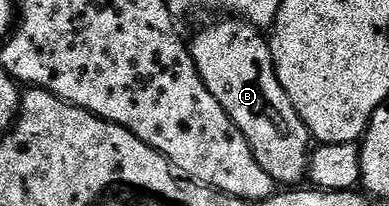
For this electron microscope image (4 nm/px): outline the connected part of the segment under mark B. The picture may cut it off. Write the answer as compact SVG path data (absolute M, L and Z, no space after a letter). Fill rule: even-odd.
M237 16L223 18L223 22L204 27L194 39L189 39L190 59L208 92L244 136L256 164L279 187L297 187L301 183L298 181L308 174L312 153L310 129L302 123L276 76L267 35Z

